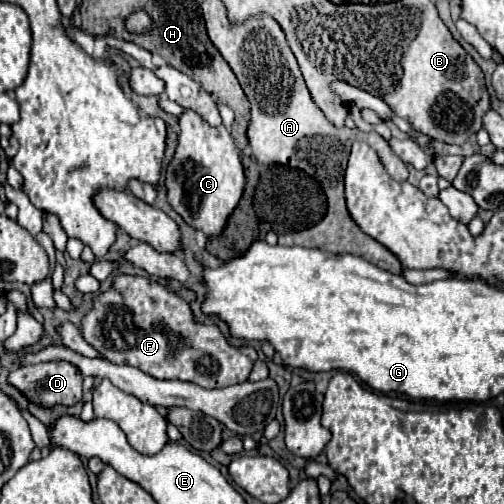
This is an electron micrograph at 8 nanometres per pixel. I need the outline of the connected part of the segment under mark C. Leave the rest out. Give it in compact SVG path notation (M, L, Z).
M184 111L180 117L178 147L172 163L166 169L168 201L176 213L206 237L216 237L226 227L230 213L236 209L244 191L244 169L230 131L220 125L208 125L194 111Z

